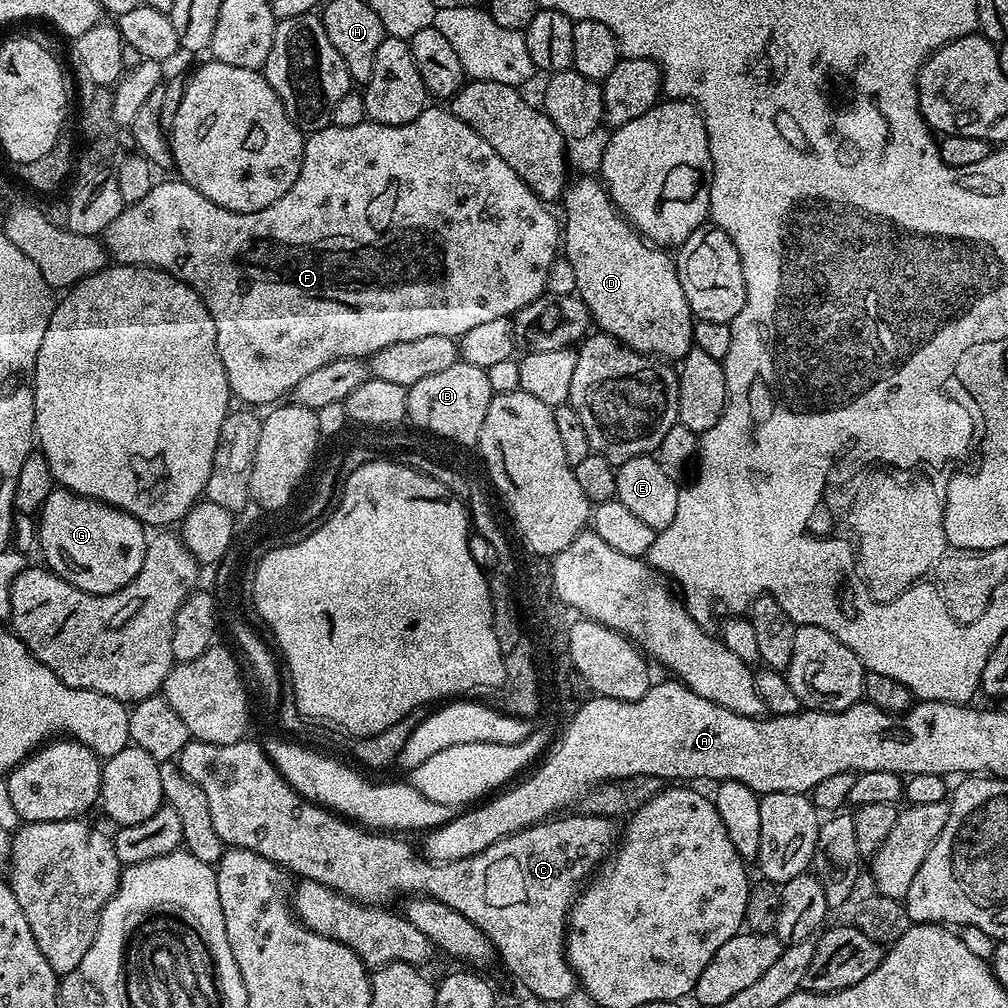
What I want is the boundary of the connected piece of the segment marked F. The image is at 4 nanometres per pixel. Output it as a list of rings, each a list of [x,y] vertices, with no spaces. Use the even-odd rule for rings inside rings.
[[[425,107],[424,113],[418,118],[414,118],[414,122],[402,126],[386,126],[385,124],[365,122],[358,126],[329,126],[311,133],[304,142],[302,170],[298,174],[294,186],[290,186],[290,190],[286,190],[286,194],[282,194],[282,198],[278,198],[278,202],[266,206],[266,210],[231,212],[225,208],[219,208],[214,202],[210,202],[210,198],[206,198],[206,194],[198,194],[198,190],[194,190],[194,186],[190,186],[185,180],[179,178],[161,179],[150,190],[150,194],[146,194],[146,198],[125,206],[118,214],[118,218],[114,218],[114,222],[110,222],[110,226],[102,233],[102,243],[107,255],[117,264],[135,264],[141,268],[160,268],[163,272],[169,272],[174,278],[189,284],[200,295],[206,310],[210,310],[210,314],[214,318],[218,354],[222,358],[222,366],[228,375],[228,391],[235,399],[237,396],[244,403],[241,405],[244,406],[256,406],[252,404],[272,406],[283,401],[291,393],[292,388],[298,386],[298,382],[302,382],[302,378],[306,378],[306,374],[311,374],[314,370],[318,370],[318,366],[326,366],[335,360],[367,358],[373,356],[378,350],[382,350],[382,346],[394,346],[394,342],[414,342],[414,338],[426,338],[430,334],[446,334],[453,338],[459,338],[466,334],[466,330],[474,330],[474,326],[482,326],[482,322],[494,322],[494,318],[502,318],[503,316],[515,317],[521,308],[525,308],[527,304],[534,302],[539,296],[545,295],[548,287],[548,268],[557,260],[558,249],[562,244],[561,225],[558,223],[557,217],[556,220],[552,217],[552,212],[548,209],[551,207],[541,200],[538,194],[534,194],[534,190],[530,190],[530,186],[526,186],[526,182],[522,182],[522,178],[518,178],[518,174],[513,168],[506,166],[506,162],[502,162],[498,150],[494,150],[494,146],[490,146],[490,142],[486,142],[486,138],[482,138],[474,129],[466,126],[466,122],[459,120],[447,107],[432,107]]]

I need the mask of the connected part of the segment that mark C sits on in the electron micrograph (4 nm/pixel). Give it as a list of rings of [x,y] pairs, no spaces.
[[[251,738],[233,744],[207,744],[189,739],[187,746],[180,752],[178,763],[190,782],[197,784],[206,794],[214,830],[218,830],[218,838],[222,838],[225,846],[250,850],[274,862],[285,873],[293,872],[293,877],[322,882],[322,886],[330,886],[343,896],[361,900],[363,904],[388,906],[391,900],[399,901],[401,897],[433,896],[438,902],[446,902],[446,906],[458,910],[458,914],[470,918],[470,922],[474,922],[474,926],[478,926],[478,930],[490,938],[498,953],[499,963],[508,967],[509,974],[525,988],[525,993],[555,1002],[577,991],[578,981],[564,950],[566,929],[577,896],[584,891],[590,877],[617,843],[618,828],[612,825],[615,823],[609,817],[560,814],[545,820],[543,824],[533,824],[531,828],[503,836],[473,856],[433,862],[417,849],[416,853],[404,841],[407,839],[399,835],[369,830],[298,795],[273,766],[263,747],[259,743],[255,744]]]

